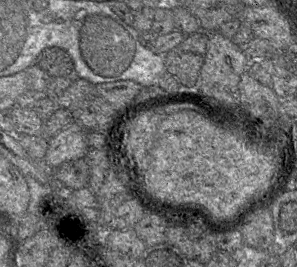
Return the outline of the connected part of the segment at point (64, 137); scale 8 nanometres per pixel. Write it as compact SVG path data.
M75 122L48 139L48 149L44 162L51 168L60 164L84 158L89 151L86 131Z

